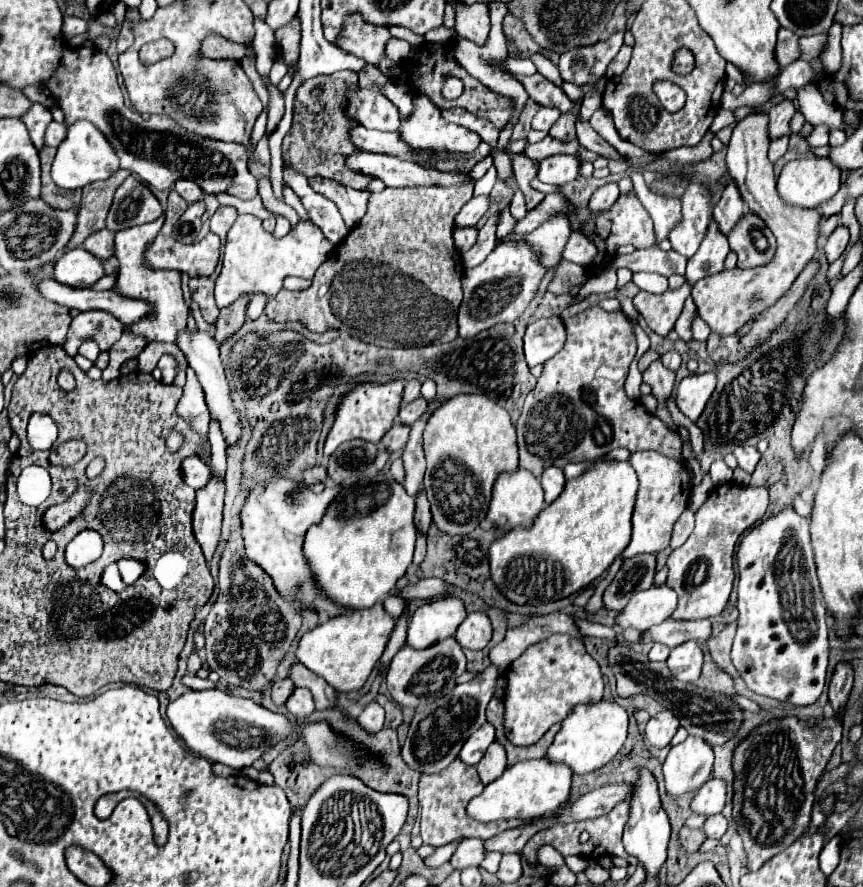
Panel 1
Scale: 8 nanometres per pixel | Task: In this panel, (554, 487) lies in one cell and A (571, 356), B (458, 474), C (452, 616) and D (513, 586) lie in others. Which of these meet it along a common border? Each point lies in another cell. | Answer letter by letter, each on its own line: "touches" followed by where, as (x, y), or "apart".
A: touches (549, 467)
B: apart
C: apart
D: touches (558, 495)

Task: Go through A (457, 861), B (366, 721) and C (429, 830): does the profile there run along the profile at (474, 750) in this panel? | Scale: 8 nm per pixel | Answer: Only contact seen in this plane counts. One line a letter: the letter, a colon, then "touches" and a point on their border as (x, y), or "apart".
A: apart
B: apart
C: touches (464, 763)

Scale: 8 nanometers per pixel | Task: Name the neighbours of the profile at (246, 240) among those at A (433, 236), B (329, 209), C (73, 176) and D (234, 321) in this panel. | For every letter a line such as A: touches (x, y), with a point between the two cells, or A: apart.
A: touches (323, 262)
B: touches (322, 232)
C: apart
D: touches (236, 301)

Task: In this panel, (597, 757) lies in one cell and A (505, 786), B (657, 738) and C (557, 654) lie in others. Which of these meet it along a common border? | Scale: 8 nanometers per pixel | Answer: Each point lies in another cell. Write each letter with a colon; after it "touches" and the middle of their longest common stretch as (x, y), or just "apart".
A: touches (560, 762)
B: apart
C: touches (580, 703)

